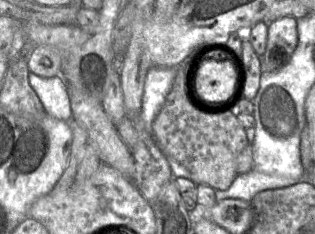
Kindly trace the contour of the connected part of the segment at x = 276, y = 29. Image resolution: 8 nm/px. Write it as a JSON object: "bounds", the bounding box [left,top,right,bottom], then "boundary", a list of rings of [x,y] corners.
{"bounds":[261,18,297,72],"boundary":[[[278,18],[268,24],[266,50],[261,58],[262,72],[277,72],[285,67],[297,46],[297,19]]]}

